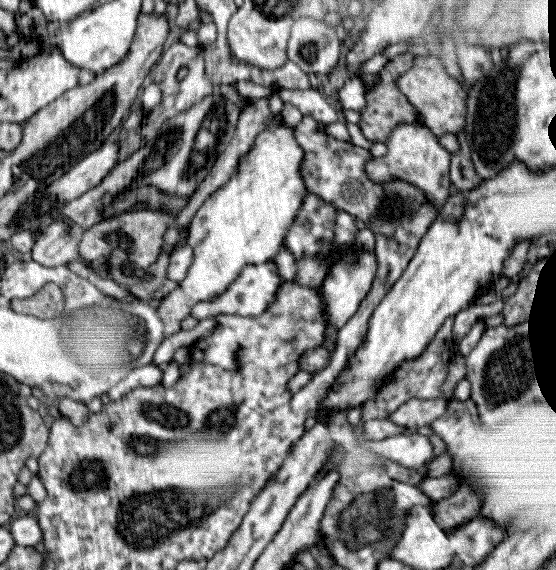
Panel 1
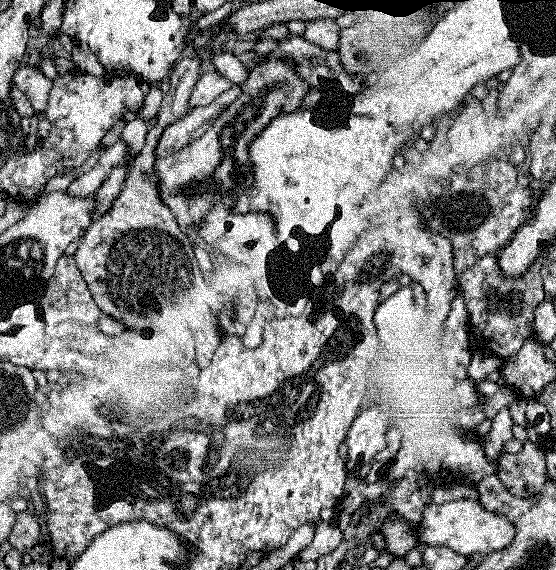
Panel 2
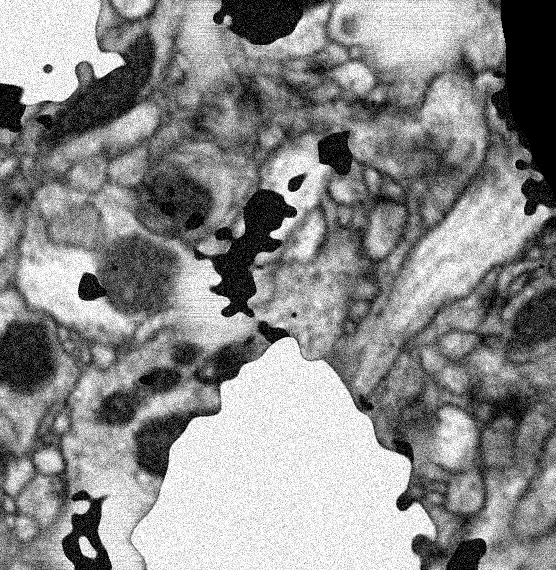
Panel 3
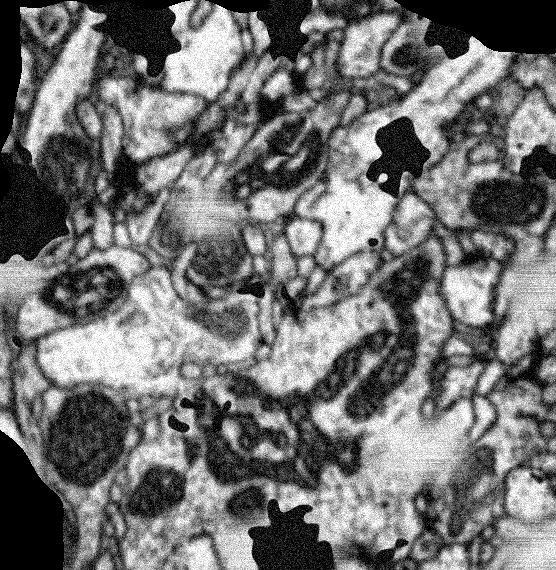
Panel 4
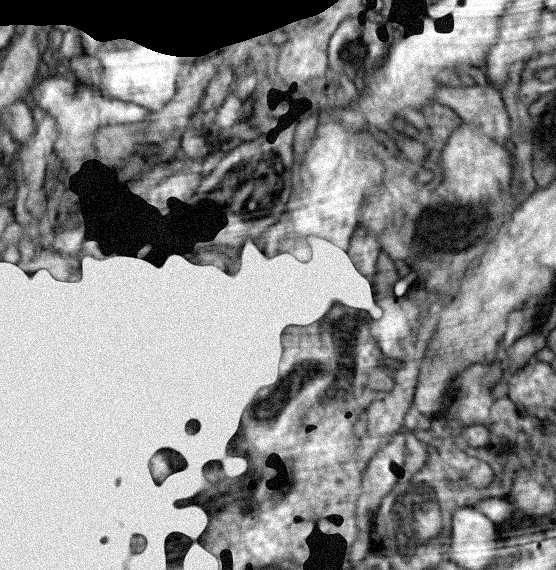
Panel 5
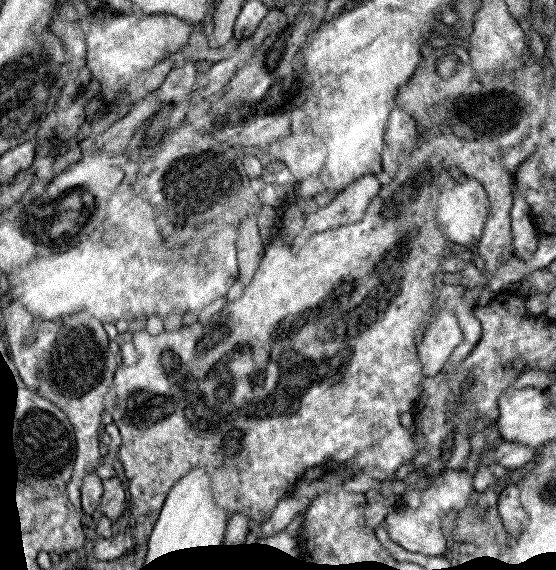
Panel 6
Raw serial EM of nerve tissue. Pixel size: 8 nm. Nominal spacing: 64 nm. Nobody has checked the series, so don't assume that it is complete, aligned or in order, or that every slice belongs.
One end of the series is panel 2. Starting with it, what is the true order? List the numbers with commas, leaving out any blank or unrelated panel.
2, 6, 4, 5, 1, 3

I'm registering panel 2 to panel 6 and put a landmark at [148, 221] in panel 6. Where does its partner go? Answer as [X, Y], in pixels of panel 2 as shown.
[90, 294]

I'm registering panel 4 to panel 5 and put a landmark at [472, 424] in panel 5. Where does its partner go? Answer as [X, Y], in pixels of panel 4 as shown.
[548, 384]

